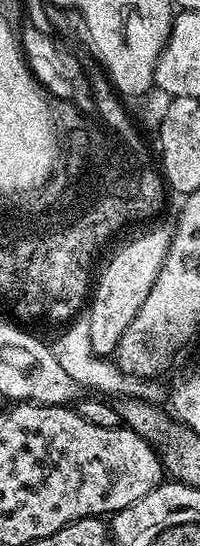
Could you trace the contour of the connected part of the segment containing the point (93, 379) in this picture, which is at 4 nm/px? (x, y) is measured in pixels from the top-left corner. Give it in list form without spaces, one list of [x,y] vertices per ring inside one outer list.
[[[78,318],[70,322],[65,330],[51,343],[52,352],[59,364],[69,375],[79,382],[85,381],[85,374],[90,368],[90,384],[101,395],[123,399],[134,398],[150,405],[163,407],[171,399],[171,389],[168,384],[158,381],[158,378],[137,374],[128,374],[115,361],[108,361],[105,357],[95,356],[90,344],[90,328],[87,319]]]

